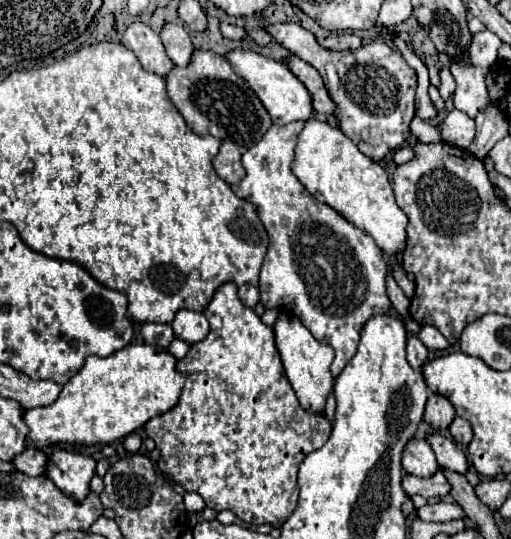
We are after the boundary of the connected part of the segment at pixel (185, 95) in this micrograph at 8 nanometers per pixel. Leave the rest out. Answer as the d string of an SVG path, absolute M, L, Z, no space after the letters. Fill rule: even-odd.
M194 49L188 67L172 67L164 77L168 97L174 107L186 119L188 127L198 135L212 135L220 141L220 151L214 157L214 169L226 183L238 183L244 177L242 155L246 149L254 147L272 121L256 93L232 71L222 55L212 51Z

